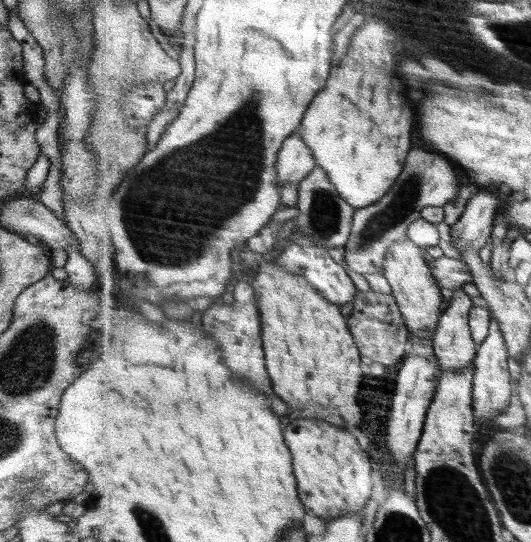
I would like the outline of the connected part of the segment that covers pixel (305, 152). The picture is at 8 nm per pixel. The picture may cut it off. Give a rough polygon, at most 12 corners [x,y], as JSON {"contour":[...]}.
{"contour":[[300,128],[280,153],[280,184],[302,183],[318,168]]}

